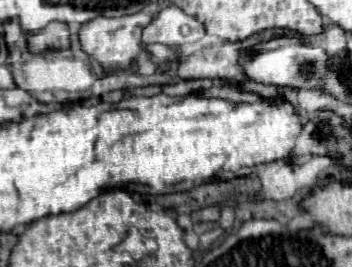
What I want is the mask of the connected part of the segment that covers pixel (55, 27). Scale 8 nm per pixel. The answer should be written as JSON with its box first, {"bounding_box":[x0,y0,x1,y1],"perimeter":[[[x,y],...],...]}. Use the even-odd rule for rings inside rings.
{"bounding_box":[28,22,70,54],"perimeter":[[[50,22],[44,30],[32,34],[28,38],[28,44],[30,44],[30,50],[34,54],[40,54],[40,52],[44,52],[48,48],[54,48],[54,50],[70,48],[68,24],[64,24],[64,22]]]}

